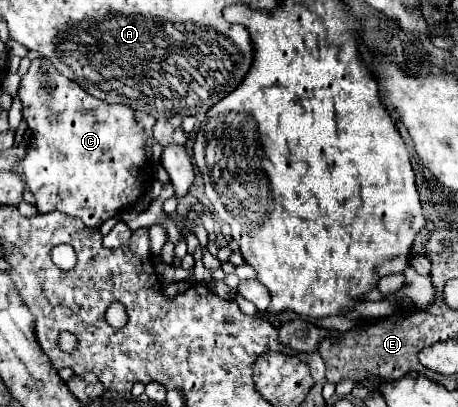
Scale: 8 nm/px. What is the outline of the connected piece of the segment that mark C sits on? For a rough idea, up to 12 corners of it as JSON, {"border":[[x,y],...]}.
{"border":[[34,59],[38,213],[100,227],[152,185],[134,111]]}

